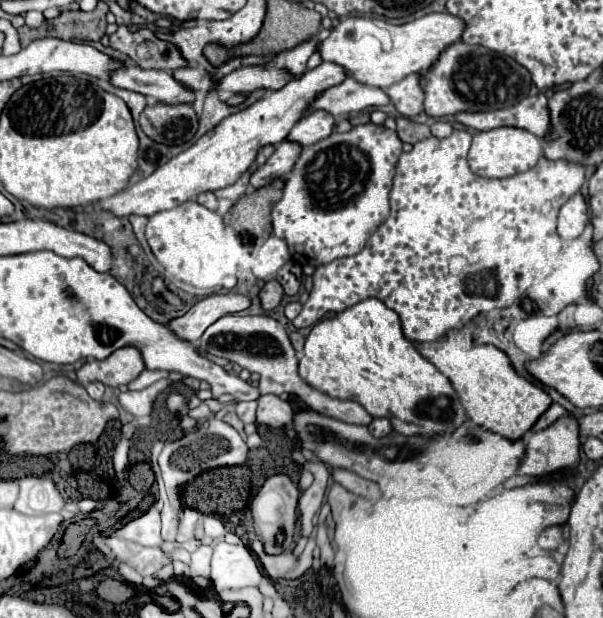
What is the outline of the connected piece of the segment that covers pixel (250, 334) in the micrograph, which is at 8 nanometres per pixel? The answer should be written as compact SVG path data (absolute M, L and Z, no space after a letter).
M224 315L224 317L220 317L202 333L198 351L204 355L210 353L216 357L224 357L224 359L248 369L250 373L260 373L260 383L258 383L260 393L274 393L274 395L280 395L284 391L294 393L294 395L302 397L302 401L310 409L326 415L326 417L340 419L344 423L370 425L374 419L362 405L358 405L354 401L332 399L332 397L316 391L308 383L304 383L298 375L298 359L294 355L294 347L288 339L286 329L276 319L272 319L268 315Z

